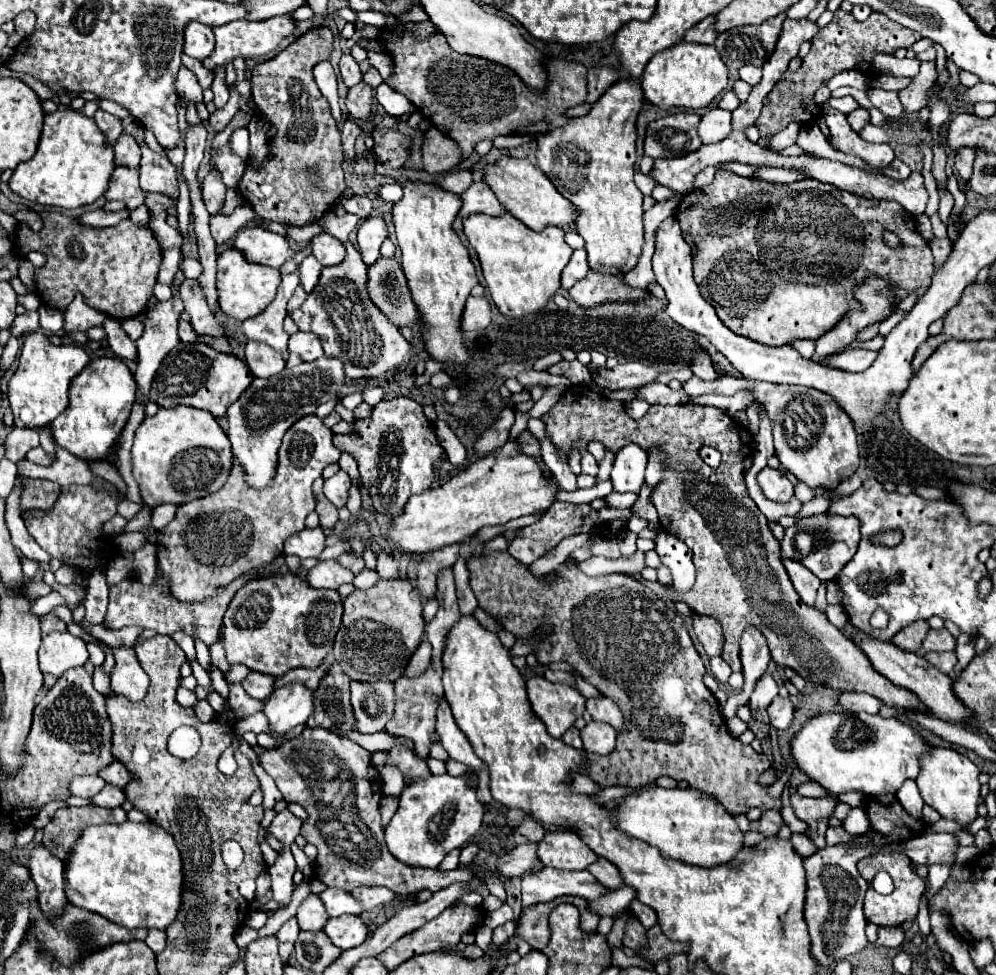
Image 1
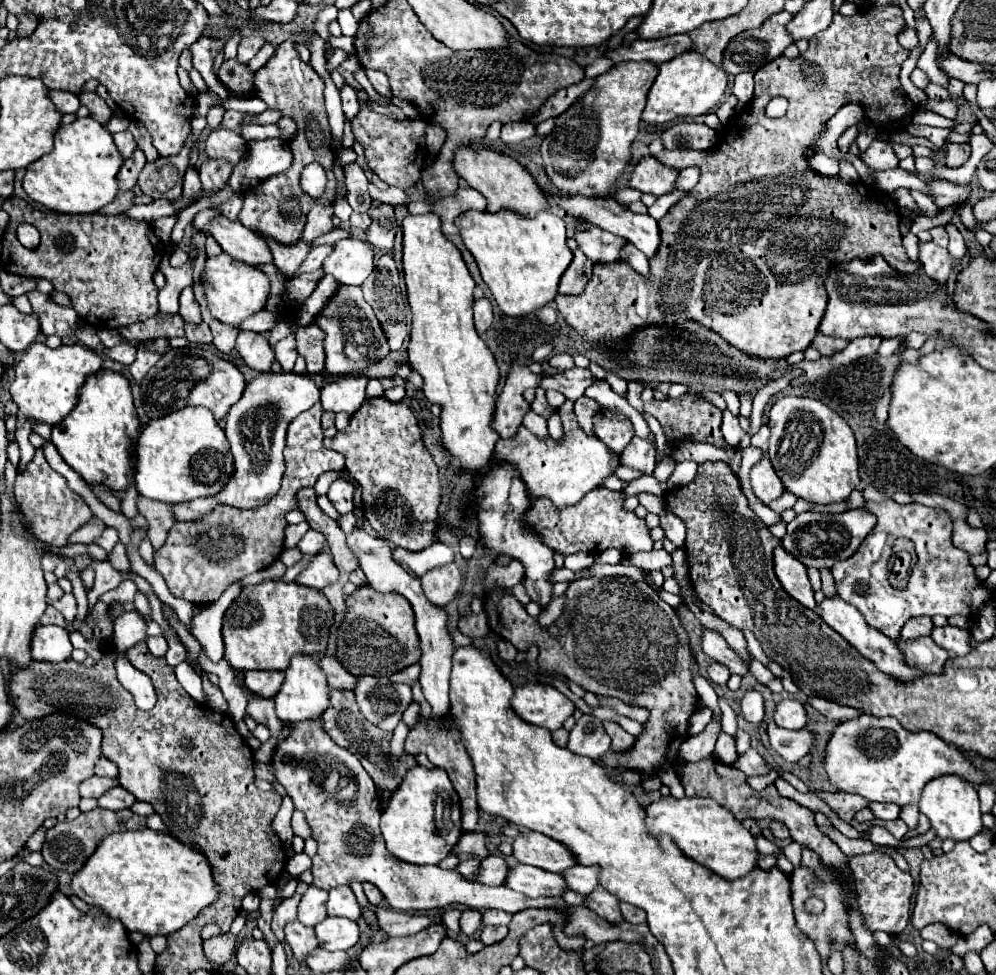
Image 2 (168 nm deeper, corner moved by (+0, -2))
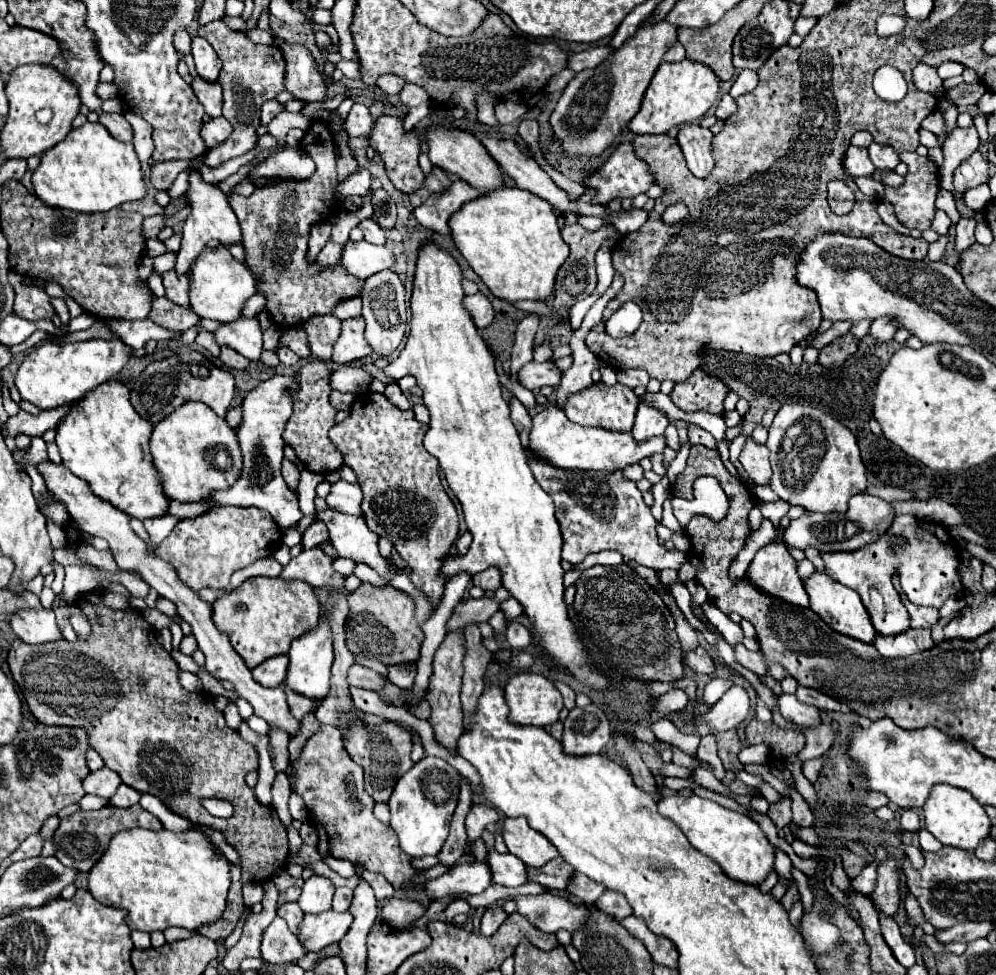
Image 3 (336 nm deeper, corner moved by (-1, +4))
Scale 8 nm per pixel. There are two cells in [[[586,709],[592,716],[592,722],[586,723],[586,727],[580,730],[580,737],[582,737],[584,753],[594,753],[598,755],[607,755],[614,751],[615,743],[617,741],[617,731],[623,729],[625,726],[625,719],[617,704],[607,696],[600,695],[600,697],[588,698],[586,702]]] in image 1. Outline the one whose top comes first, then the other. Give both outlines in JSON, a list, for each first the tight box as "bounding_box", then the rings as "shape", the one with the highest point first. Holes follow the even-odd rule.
[{"bounding_box":[586,696,625,731],"shape":[[[607,696],[588,698],[586,709],[594,721],[606,722],[607,725],[612,725],[616,731],[625,726],[625,719],[617,704]]]},{"bounding_box":[580,721,617,755],"shape":[[[592,721],[580,730],[584,753],[607,755],[614,751],[617,731],[606,722]]]}]

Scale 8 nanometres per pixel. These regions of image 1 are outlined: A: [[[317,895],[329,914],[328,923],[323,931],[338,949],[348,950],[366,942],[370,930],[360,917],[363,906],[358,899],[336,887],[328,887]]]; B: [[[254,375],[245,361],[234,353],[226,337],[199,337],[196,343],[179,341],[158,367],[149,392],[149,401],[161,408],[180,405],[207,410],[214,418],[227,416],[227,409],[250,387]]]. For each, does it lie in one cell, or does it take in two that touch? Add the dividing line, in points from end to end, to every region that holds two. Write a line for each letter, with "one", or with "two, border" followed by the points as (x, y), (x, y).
A: two, border (359, 915), (346, 913), (329, 917)
B: two, border (199, 341), (203, 340), (219, 351), (233, 353)

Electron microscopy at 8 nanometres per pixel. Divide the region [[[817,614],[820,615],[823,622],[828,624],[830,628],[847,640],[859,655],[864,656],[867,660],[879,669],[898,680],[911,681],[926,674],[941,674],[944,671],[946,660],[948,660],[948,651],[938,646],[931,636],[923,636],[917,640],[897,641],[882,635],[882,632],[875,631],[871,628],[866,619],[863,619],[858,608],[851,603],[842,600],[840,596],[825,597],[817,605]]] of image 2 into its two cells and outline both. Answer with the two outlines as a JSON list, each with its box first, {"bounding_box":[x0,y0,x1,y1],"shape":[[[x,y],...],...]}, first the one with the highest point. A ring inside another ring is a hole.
[{"bounding_box":[817,595,924,681],"shape":[[[834,595],[821,600],[820,604],[817,605],[817,614],[820,615],[825,624],[828,624],[839,636],[847,640],[847,643],[850,643],[851,647],[859,652],[859,655],[870,660],[879,671],[886,673],[886,675],[905,681],[915,680],[919,678],[919,676],[924,675],[922,669],[914,668],[906,664],[902,652],[899,652],[897,641],[891,640],[887,638],[886,635],[882,635],[882,632],[875,631],[874,628],[871,628],[871,626],[866,623],[866,619],[863,619],[858,608],[842,600],[840,596]]]},{"bounding_box":[897,636,948,674],"shape":[[[923,636],[917,640],[897,640],[899,652],[902,652],[904,661],[911,667],[922,669],[926,674],[941,674],[944,671],[948,651],[938,646],[931,636]]]}]

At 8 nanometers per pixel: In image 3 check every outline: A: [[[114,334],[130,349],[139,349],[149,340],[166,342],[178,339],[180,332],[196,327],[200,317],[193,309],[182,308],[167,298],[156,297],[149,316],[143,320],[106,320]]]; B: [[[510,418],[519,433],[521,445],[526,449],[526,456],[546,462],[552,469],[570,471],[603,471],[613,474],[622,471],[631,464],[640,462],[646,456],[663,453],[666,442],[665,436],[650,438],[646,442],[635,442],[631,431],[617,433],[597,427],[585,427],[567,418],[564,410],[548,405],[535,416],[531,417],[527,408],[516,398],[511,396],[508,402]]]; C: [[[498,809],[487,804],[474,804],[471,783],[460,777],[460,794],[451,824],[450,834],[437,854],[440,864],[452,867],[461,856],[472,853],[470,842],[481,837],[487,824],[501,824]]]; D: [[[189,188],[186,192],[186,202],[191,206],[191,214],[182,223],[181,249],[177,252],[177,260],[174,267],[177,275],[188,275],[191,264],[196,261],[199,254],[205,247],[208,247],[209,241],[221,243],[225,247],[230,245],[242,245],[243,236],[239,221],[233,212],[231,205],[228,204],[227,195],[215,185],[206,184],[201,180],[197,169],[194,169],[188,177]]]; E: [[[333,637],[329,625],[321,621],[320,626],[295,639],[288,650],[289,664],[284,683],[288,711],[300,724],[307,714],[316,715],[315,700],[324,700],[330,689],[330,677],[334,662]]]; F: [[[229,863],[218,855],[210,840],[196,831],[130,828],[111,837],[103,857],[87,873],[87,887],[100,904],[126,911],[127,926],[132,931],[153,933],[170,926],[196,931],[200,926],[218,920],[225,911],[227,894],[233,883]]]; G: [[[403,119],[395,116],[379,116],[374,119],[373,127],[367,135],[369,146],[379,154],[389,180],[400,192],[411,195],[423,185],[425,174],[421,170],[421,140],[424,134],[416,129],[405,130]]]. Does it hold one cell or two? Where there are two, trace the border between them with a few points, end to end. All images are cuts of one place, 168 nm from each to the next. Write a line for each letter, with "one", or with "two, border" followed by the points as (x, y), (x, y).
A: two, border (147, 317), (161, 327), (179, 332)
B: two, border (532, 417), (529, 433), (525, 448)
C: two, border (473, 802), (465, 816), (466, 852)
D: one
E: two, border (284, 685), (294, 693), (306, 696), (314, 701)
F: one
G: one

